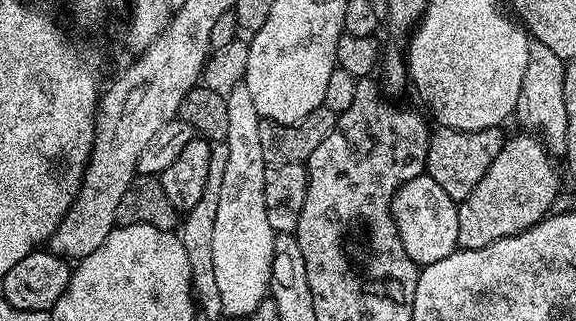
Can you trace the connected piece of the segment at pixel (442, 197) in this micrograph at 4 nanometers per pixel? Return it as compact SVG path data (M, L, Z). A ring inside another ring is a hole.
M424 173L408 180L396 190L392 199L392 217L396 223L405 254L419 267L439 262L456 252L459 235L458 202L443 187Z

